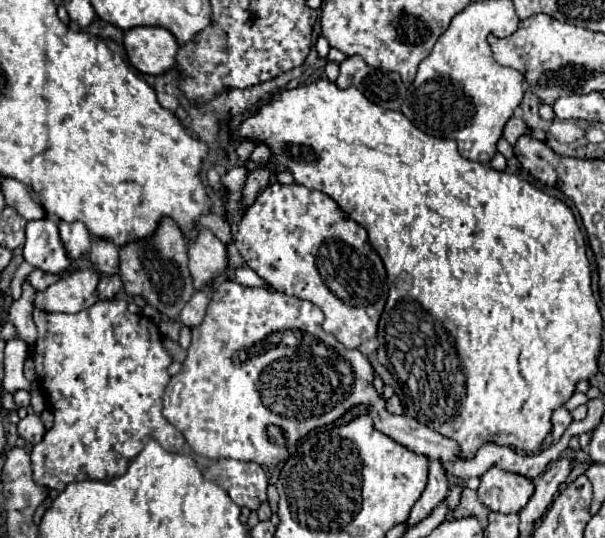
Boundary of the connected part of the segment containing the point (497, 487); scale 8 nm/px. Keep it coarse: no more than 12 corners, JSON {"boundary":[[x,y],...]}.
{"boundary":[[500,468],[480,478],[480,502],[500,514],[520,512],[532,480]]}

